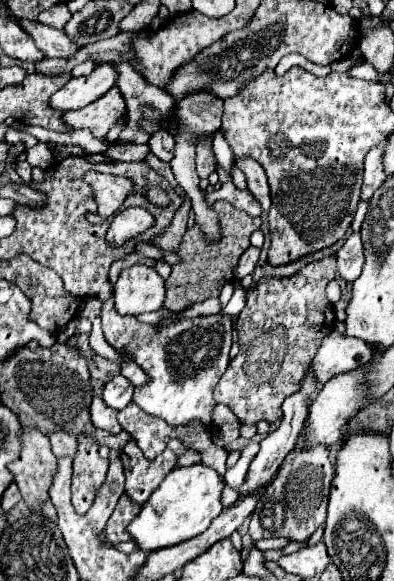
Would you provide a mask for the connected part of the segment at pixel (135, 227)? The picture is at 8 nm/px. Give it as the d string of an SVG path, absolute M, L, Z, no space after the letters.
M126 208L118 212L106 232L106 242L114 248L124 246L128 240L140 236L154 226L154 218L144 208Z

